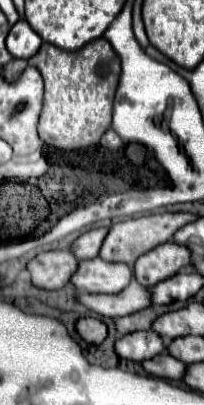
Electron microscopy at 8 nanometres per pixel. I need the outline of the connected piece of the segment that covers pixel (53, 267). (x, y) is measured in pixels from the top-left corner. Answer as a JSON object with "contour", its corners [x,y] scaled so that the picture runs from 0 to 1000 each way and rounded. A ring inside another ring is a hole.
{"contour":[[[348,617],[211,622],[132,652],[152,672],[152,696],[211,716],[289,716],[338,701],[377,657],[387,642]]]}

